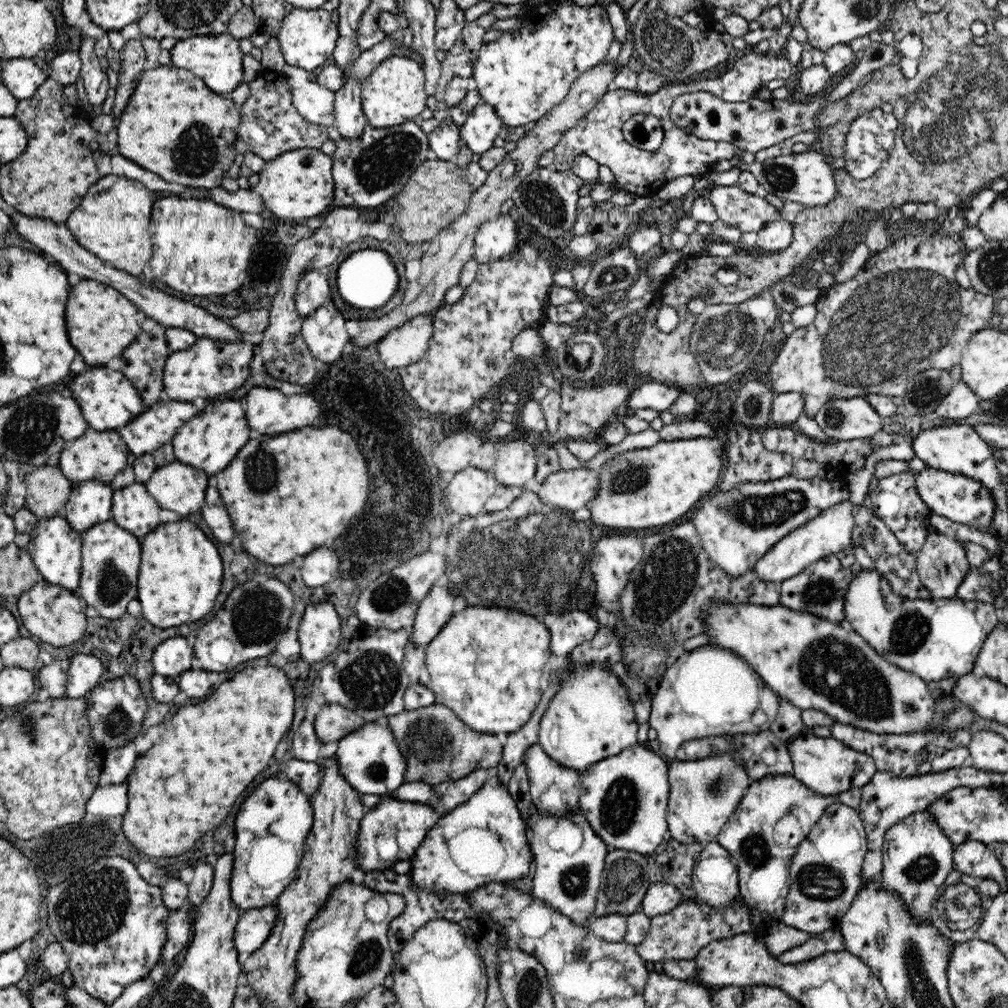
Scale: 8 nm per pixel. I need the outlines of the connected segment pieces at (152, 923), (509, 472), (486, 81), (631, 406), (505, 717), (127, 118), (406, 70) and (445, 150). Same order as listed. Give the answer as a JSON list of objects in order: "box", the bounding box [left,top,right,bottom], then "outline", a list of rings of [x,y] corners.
[{"box":[48,856,171,1005],"outline":[[[116,856],[116,858],[106,858],[106,866],[88,866],[86,870],[80,870],[78,874],[72,874],[68,880],[64,880],[62,884],[54,886],[54,888],[48,892],[48,912],[50,912],[50,916],[48,916],[48,926],[50,926],[50,931],[52,931],[56,937],[57,942],[64,948],[64,952],[68,955],[68,970],[73,976],[75,987],[79,987],[81,990],[90,994],[90,996],[108,1005],[114,1002],[130,984],[139,982],[148,977],[150,970],[161,960],[161,954],[167,942],[167,921],[171,911],[164,905],[161,894],[161,887],[152,886],[148,884],[148,882],[144,882],[144,880],[140,878],[140,874],[136,872],[136,866],[134,866],[130,860],[120,858],[120,856]]]},{"box":[496,439,537,489],"outline":[[[515,439],[506,444],[498,443],[496,449],[496,480],[506,486],[519,486],[519,489],[523,489],[526,482],[535,476],[537,460],[534,453],[537,451],[524,439]]]},{"box":[472,1,614,126],"outline":[[[558,1],[528,12],[523,18],[522,28],[514,32],[502,31],[498,40],[485,42],[474,63],[472,77],[477,83],[480,96],[484,98],[483,103],[494,107],[504,126],[524,126],[528,122],[536,122],[560,104],[584,70],[606,59],[614,40],[614,28],[610,24],[606,6],[579,7],[573,1]]]},{"box":[626,379,681,413],"outline":[[[640,379],[639,385],[626,398],[626,407],[630,413],[638,408],[652,408],[658,412],[668,410],[681,392],[680,388]]]},{"box":[425,606,550,735],"outline":[[[478,606],[462,610],[446,622],[442,632],[434,636],[425,649],[425,665],[429,672],[425,686],[433,693],[435,702],[452,708],[464,724],[478,733],[496,735],[521,730],[550,682],[550,632],[534,616],[516,610]]]},{"box":[115,65,240,189],"outline":[[[160,65],[156,68],[146,67],[141,72],[137,86],[124,104],[124,110],[115,127],[118,136],[117,148],[121,155],[158,174],[158,177],[166,182],[208,189],[221,186],[222,178],[234,162],[237,153],[234,140],[239,126],[240,113],[230,95],[221,95],[208,89],[206,84],[189,70]]]},{"box":[361,55,428,128],"outline":[[[392,55],[385,58],[362,80],[361,107],[367,121],[374,128],[398,126],[415,121],[426,108],[428,95],[425,92],[425,74],[423,67],[410,57]]]},{"box":[427,118,462,161],"outline":[[[450,118],[439,122],[434,130],[427,134],[427,139],[430,149],[443,161],[454,161],[462,143],[459,126]]]}]

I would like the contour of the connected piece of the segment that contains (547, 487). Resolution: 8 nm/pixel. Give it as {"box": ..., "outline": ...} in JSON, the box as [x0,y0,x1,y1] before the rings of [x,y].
{"box":[539,466,600,513],"outline":[[[586,466],[550,474],[542,483],[539,496],[546,505],[572,513],[594,501],[600,490],[600,474]]]}

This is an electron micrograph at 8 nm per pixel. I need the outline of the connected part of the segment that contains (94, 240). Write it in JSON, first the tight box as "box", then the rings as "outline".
{"box":[67,173,155,276],"outline":[[[114,173],[104,175],[90,186],[80,204],[70,212],[67,227],[74,238],[100,260],[138,276],[152,256],[149,222],[155,200],[150,191],[141,182]]]}

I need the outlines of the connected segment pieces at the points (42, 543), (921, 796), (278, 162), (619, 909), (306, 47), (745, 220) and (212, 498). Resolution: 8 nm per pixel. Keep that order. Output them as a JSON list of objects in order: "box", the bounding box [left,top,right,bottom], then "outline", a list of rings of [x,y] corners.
[{"box":[26,515,82,592],"outline":[[[61,515],[37,521],[31,535],[32,538],[26,550],[42,579],[52,585],[76,592],[81,579],[82,533],[74,531]]]},{"box":[857,764,1002,888],"outline":[[[969,764],[951,768],[944,772],[928,773],[915,777],[898,777],[886,771],[877,771],[872,780],[862,786],[862,798],[857,809],[860,818],[864,823],[867,834],[867,852],[862,864],[862,880],[860,888],[867,885],[870,881],[881,880],[882,872],[882,852],[884,850],[885,834],[895,824],[903,818],[910,816],[914,812],[924,811],[936,798],[942,798],[948,790],[956,786],[970,786],[970,788],[994,788],[1002,786],[1001,773],[994,773],[977,769]]]},{"box":[254,149,335,221],"outline":[[[320,149],[291,150],[266,162],[258,173],[259,181],[254,190],[272,218],[280,221],[282,218],[312,218],[325,213],[332,204],[335,190],[331,170],[332,157],[326,156]]]},{"box":[594,848,648,918],"outline":[[[610,848],[606,854],[603,868],[601,889],[598,891],[594,918],[601,918],[610,914],[630,915],[639,911],[640,902],[646,894],[648,879],[646,878],[647,857],[630,850]]]},{"box":[277,7,339,71],"outline":[[[294,7],[292,12],[284,18],[277,39],[285,61],[290,66],[311,71],[326,62],[339,36],[337,24],[331,20],[331,15],[331,12],[327,12],[322,7],[315,10],[303,10]]]},{"box":[709,185,783,233],"outline":[[[716,185],[710,189],[709,199],[715,206],[718,219],[738,228],[742,233],[758,233],[769,222],[780,220],[783,213],[766,199],[748,193],[735,185]]]},{"box":[201,484,234,544],"outline":[[[212,484],[206,490],[206,504],[201,508],[201,516],[206,520],[214,538],[218,538],[224,544],[230,544],[230,540],[234,538],[234,528],[228,518],[226,506],[220,498],[220,492]]]}]

